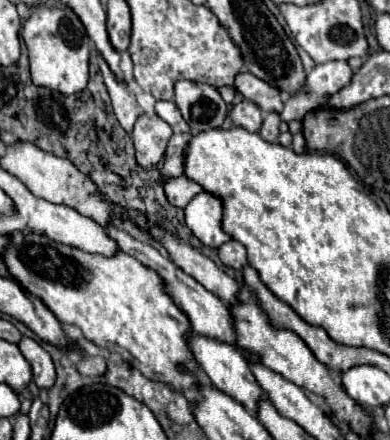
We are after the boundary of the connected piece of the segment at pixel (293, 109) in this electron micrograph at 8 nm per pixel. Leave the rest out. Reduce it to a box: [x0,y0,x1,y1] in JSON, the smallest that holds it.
[280,62,352,122]

